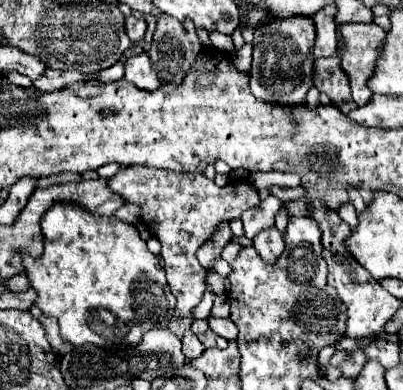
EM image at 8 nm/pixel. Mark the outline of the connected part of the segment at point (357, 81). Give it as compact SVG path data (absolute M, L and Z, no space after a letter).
M346 23L338 25L338 35L342 41L340 67L348 77L354 103L362 107L370 101L372 95L366 87L366 81L374 71L374 63L380 55L380 41L386 37L386 31L376 23Z

